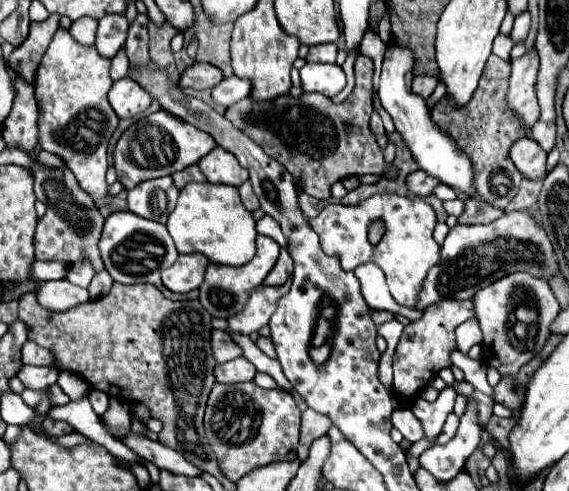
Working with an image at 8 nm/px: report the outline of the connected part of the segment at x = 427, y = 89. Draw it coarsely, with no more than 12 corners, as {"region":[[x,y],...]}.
{"region":[[414,77],[412,89],[428,99],[438,85],[438,77]]}

